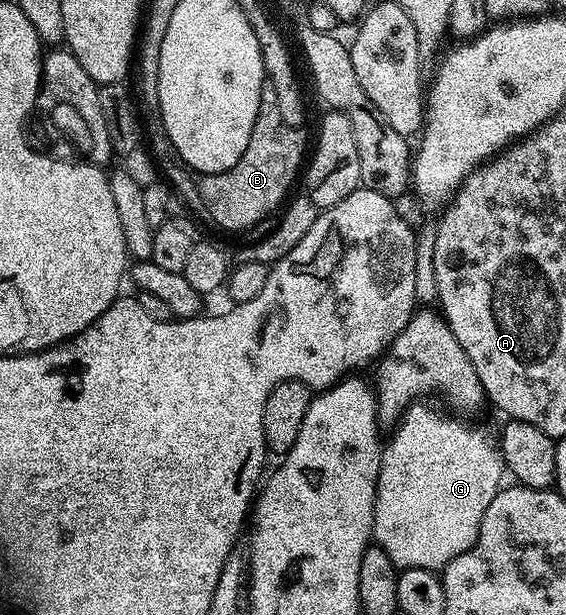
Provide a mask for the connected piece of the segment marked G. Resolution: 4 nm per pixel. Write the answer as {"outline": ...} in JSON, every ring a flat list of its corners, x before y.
{"outline":[[420,400,408,406,394,427,395,435,386,439,375,485,373,538,399,570,425,568,439,572,454,558,461,556,461,552,473,548,481,532,485,508,493,504,493,496,497,496,504,485,505,467,492,435,490,438,481,427,467,427,459,419,462,417,442,414,427,404]]}

